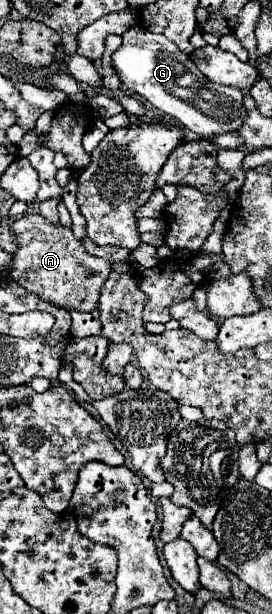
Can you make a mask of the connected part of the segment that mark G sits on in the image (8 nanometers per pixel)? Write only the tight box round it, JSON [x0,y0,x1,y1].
[113,28,247,138]

